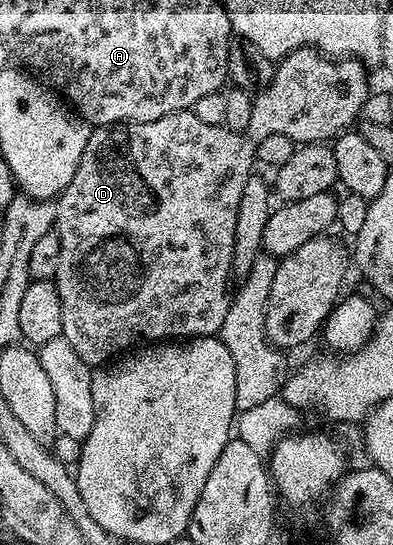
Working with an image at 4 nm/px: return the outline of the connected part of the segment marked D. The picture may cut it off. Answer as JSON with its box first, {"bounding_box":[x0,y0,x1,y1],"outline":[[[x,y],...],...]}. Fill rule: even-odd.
{"bounding_box":[55,47,371,367],"outline":[[[306,47],[281,58],[269,87],[260,90],[252,98],[252,101],[257,104],[257,113],[249,113],[242,133],[226,129],[224,125],[203,123],[199,115],[195,115],[188,109],[171,115],[163,115],[163,119],[155,119],[151,123],[122,123],[92,130],[87,147],[84,148],[82,158],[79,159],[78,167],[75,169],[75,175],[55,201],[57,205],[55,232],[59,235],[59,271],[55,284],[59,291],[59,303],[63,303],[61,336],[67,339],[67,343],[71,343],[71,347],[75,347],[75,351],[79,351],[79,359],[86,361],[91,367],[101,367],[112,362],[118,355],[134,347],[144,346],[146,343],[211,337],[219,333],[227,316],[231,298],[229,281],[231,282],[233,271],[235,223],[239,219],[239,199],[243,199],[243,187],[254,172],[253,165],[255,166],[259,144],[270,135],[287,135],[297,145],[325,143],[340,136],[352,126],[350,124],[354,120],[355,123],[361,117],[363,103],[370,95],[371,86],[365,72],[367,72],[366,66],[352,57],[334,59],[326,57],[324,53],[318,53],[316,49]]]}

